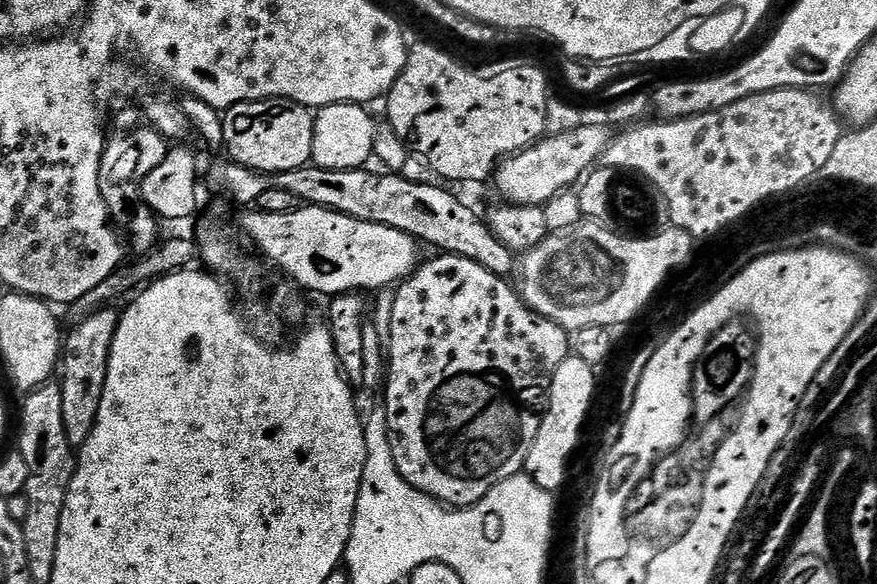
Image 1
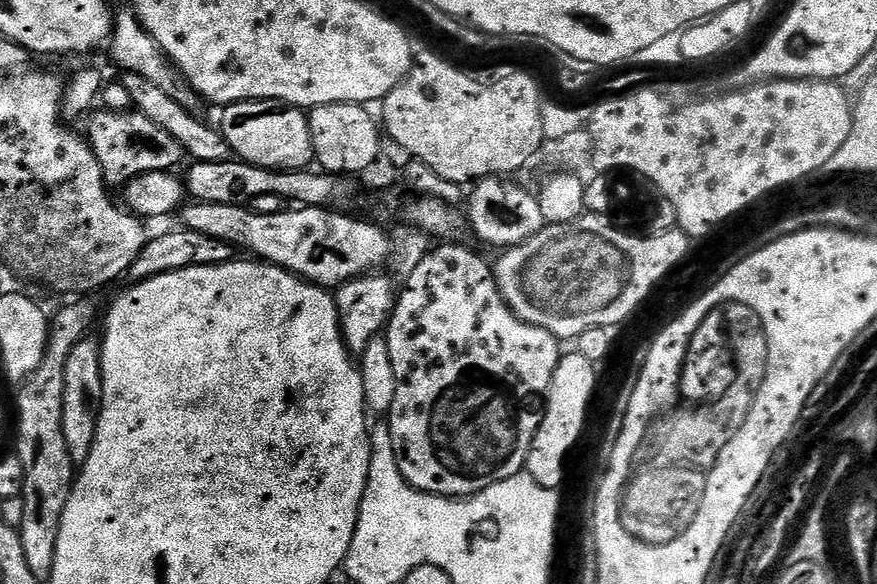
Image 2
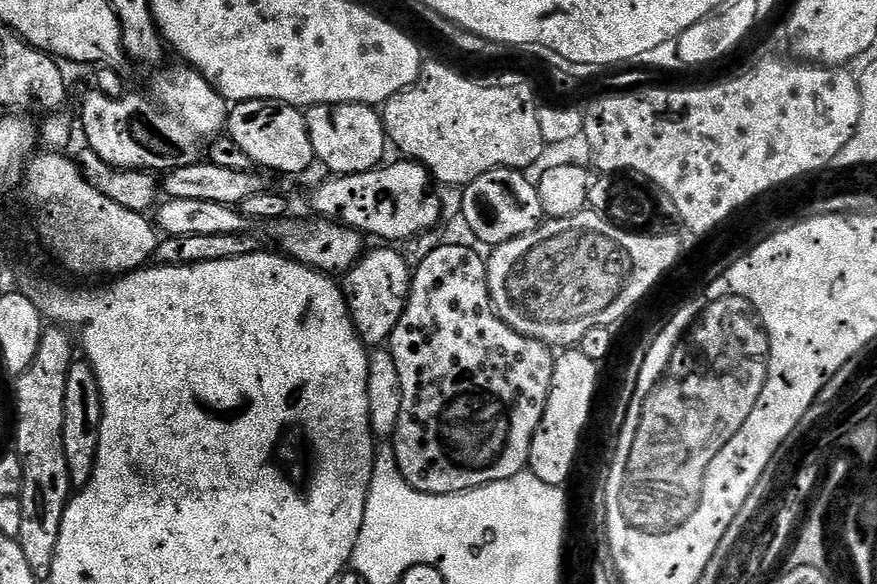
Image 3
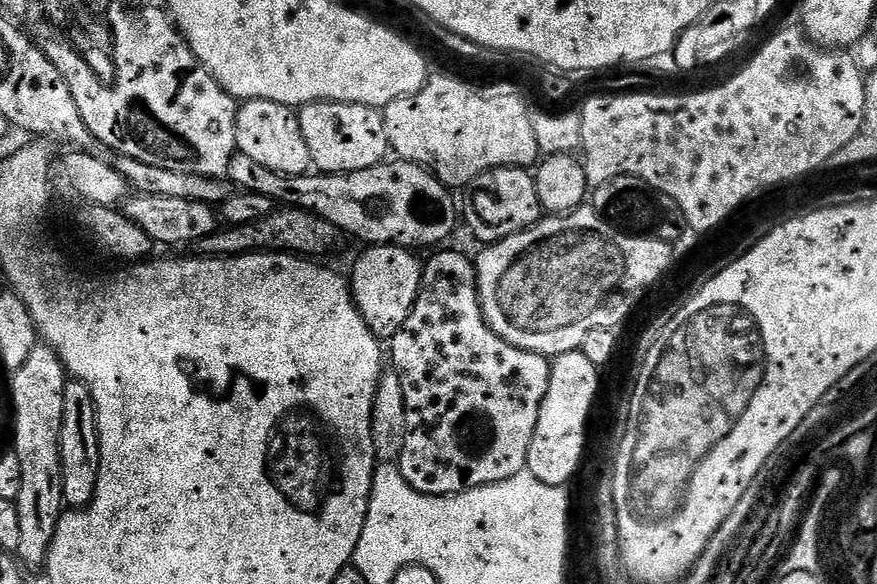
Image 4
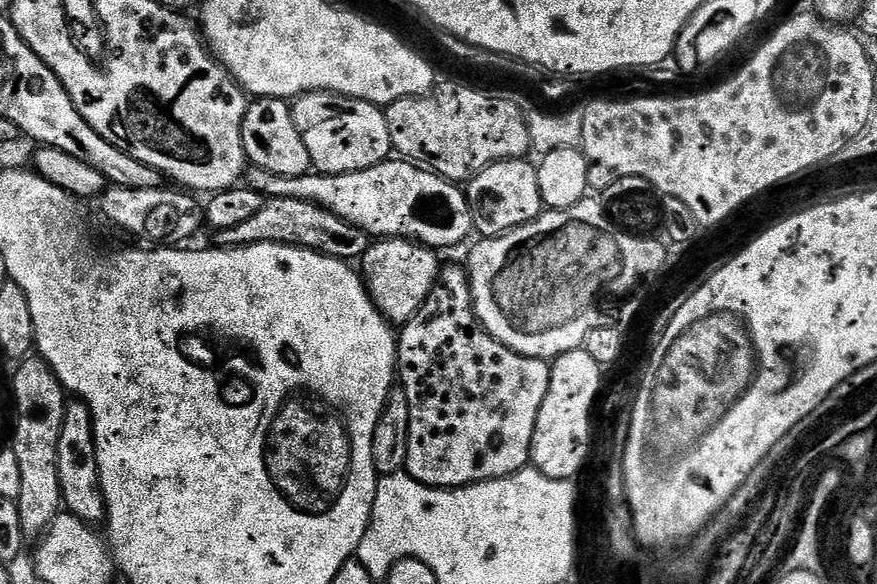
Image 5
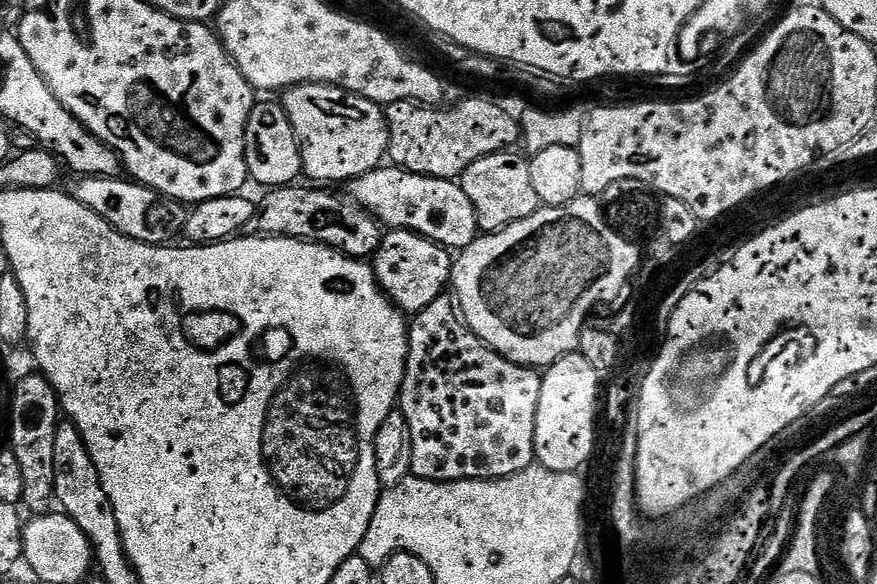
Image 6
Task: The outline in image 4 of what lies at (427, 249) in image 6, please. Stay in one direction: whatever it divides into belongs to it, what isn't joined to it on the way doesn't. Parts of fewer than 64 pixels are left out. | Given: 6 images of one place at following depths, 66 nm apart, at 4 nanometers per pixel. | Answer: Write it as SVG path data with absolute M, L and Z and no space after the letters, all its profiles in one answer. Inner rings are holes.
M373 244L363 249L365 252L352 264L352 276L350 275L350 287L352 297L358 306L366 326L375 334L377 340L381 342L391 341L402 326L406 326L406 318L410 318L410 310L414 310L414 302L422 287L424 277L424 264L419 260L415 251L402 248L398 244Z

